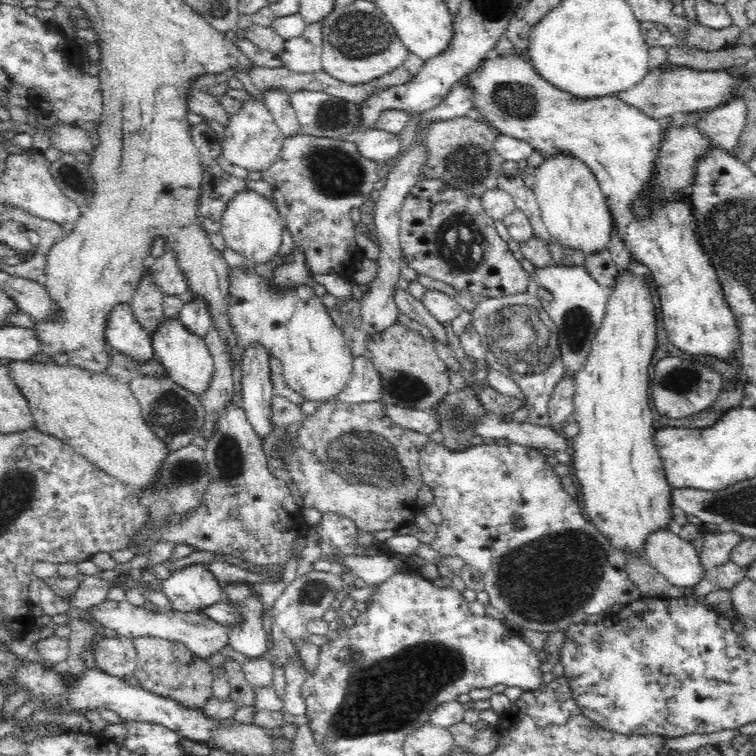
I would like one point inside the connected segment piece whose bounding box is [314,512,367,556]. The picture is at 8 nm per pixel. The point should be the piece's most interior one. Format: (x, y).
(340, 533)

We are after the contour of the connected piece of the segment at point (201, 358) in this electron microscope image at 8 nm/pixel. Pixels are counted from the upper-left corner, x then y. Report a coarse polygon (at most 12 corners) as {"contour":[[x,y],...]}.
{"contour":[[180,318],[151,335],[154,357],[170,379],[200,398],[214,359]]}

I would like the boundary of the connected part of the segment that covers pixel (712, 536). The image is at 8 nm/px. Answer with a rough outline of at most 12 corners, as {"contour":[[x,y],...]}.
{"contour":[[710,528],[698,553],[708,569],[728,562],[744,538]]}

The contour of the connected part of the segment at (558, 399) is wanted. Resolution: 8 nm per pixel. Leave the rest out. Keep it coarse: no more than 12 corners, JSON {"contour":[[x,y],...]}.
{"contour":[[564,374],[549,401],[550,429],[573,415],[575,377]]}

